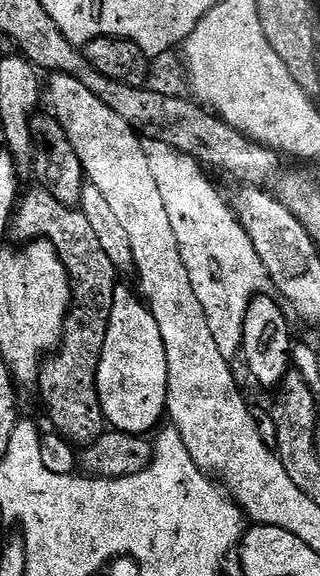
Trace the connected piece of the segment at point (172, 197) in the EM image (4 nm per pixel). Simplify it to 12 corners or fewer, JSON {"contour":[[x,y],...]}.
{"contour":[[143,141],[225,359],[269,278],[204,166]]}

